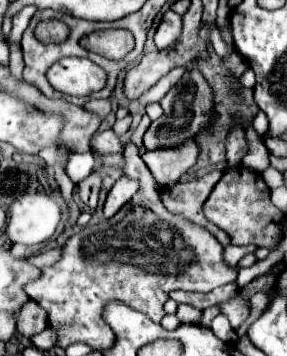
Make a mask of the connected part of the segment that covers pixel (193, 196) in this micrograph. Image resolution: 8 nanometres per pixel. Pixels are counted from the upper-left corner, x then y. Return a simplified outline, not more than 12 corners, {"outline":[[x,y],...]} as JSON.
{"outline":[[221,172],[179,180],[161,188],[169,212],[209,230],[221,246],[231,244],[223,230],[203,216],[209,192]]}

